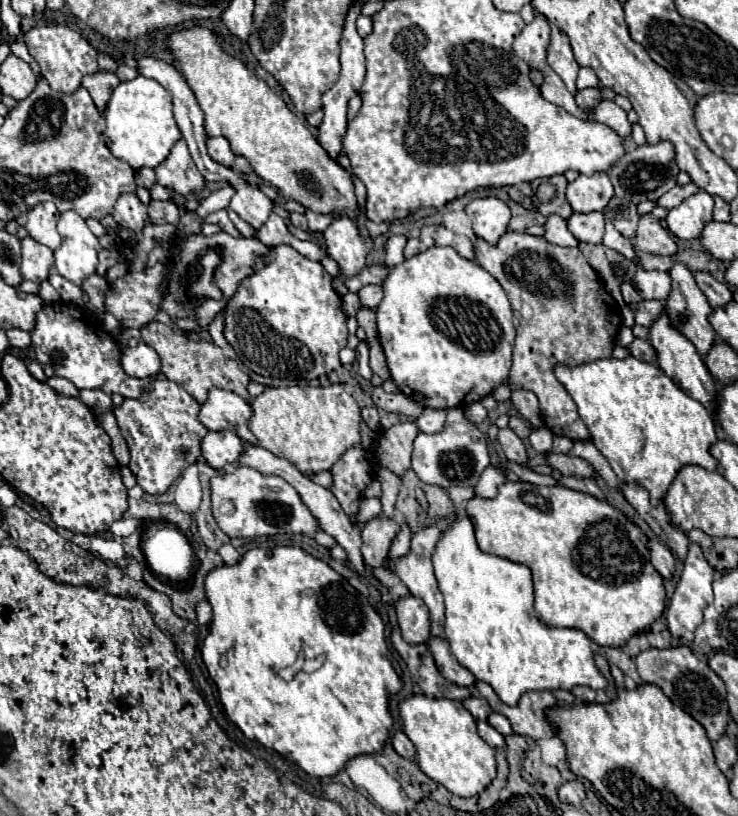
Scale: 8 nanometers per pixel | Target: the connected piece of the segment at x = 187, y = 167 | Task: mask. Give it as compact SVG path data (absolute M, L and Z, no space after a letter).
M182 139L174 145L168 159L160 167L156 167L156 183L170 187L184 197L190 193L200 193L206 187L206 179L194 167L188 147Z

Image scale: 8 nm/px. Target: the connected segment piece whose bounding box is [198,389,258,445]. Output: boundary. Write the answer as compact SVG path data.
M210 389L206 403L200 407L198 419L210 431L234 431L244 443L256 445L258 439L252 435L248 421L252 417L252 407L232 391Z

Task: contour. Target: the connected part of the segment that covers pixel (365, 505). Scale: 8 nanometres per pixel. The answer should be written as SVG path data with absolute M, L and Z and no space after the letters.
M364 499L360 503L360 509L358 509L358 519L356 519L356 527L362 527L366 521L378 517L382 513L382 503L380 499Z

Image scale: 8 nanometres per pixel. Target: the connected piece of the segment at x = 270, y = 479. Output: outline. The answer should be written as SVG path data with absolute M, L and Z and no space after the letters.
M238 467L234 473L218 475L212 479L212 513L218 527L228 537L258 537L276 533L316 533L318 519L302 503L298 491L282 477L262 475L252 467Z

